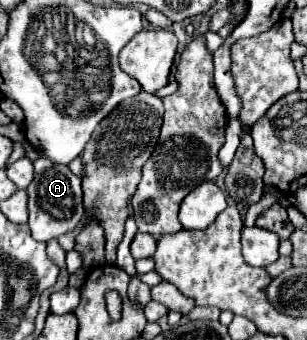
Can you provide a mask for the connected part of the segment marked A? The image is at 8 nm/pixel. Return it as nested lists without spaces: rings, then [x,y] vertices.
[[[47,158],[35,160],[35,178],[27,188],[29,194],[29,228],[37,242],[49,242],[63,234],[75,230],[81,222],[85,208],[83,208],[83,192],[81,192],[81,178],[75,176],[67,166],[53,164]]]

